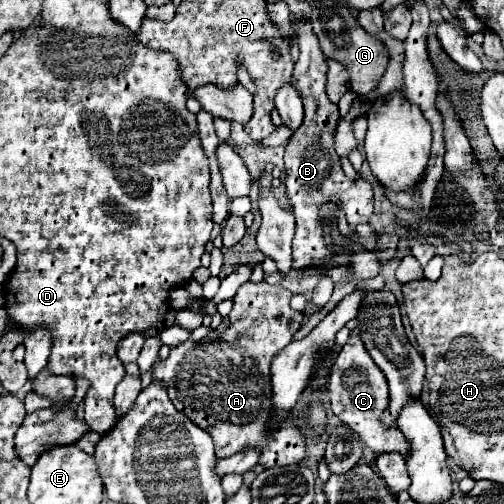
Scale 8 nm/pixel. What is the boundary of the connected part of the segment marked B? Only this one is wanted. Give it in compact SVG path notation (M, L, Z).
M301 22L297 36L301 56L295 62L293 76L297 80L297 88L301 88L305 118L289 138L289 144L285 146L285 188L287 198L291 202L291 212L297 222L293 238L293 268L305 268L335 258L333 246L329 246L325 240L325 218L321 216L323 204L327 204L331 196L337 194L345 210L345 220L349 228L355 230L359 224L369 222L373 214L373 190L369 182L349 180L341 170L339 154L335 152L335 130L339 122L339 110L337 104L333 104L325 92L327 84L325 56L317 44L317 38L313 36L313 30L309 28L309 22Z

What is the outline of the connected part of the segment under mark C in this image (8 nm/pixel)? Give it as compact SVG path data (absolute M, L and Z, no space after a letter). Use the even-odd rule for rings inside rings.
M349 336L347 344L341 348L331 366L329 398L333 414L339 416L339 420L347 424L353 432L357 432L365 446L371 448L375 454L399 452L403 458L409 458L409 442L405 434L397 426L387 428L381 422L381 414L389 406L389 384L383 372L371 360L371 356L365 352L365 346L361 344L359 336Z

